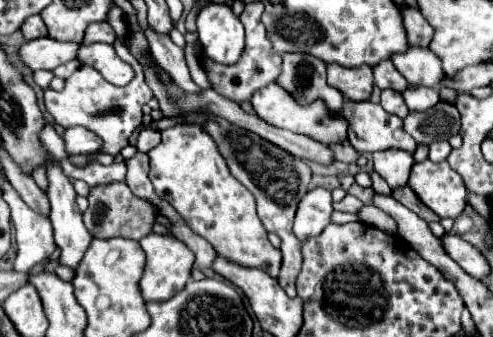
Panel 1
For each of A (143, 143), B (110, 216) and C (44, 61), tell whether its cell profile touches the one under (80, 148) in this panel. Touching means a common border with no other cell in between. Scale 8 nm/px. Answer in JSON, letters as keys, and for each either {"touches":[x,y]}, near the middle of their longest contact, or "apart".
{"A":"apart","B":"apart","C":"apart"}

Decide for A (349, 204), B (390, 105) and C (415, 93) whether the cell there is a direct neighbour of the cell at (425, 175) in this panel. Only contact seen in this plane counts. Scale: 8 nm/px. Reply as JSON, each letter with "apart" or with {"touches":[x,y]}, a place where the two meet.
{"A":"apart","B":"apart","C":"apart"}

